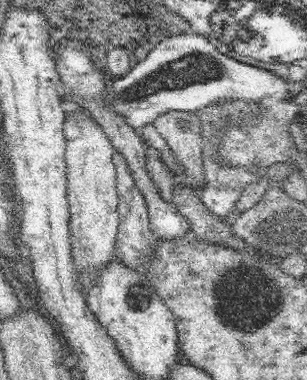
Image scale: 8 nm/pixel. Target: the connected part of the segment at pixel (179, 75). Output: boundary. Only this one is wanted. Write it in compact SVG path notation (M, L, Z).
M190 31L159 41L143 61L133 62L132 68L107 89L107 104L123 114L139 133L143 126L154 122L163 112L196 113L207 105L231 103L233 99L245 103L278 102L287 100L287 95L289 83L275 72L245 63L233 63L233 58L225 54L222 47Z

